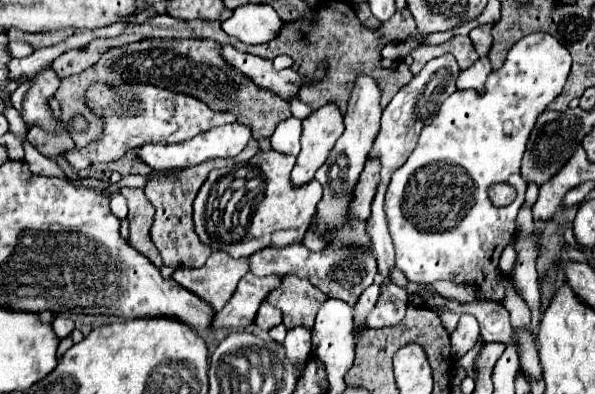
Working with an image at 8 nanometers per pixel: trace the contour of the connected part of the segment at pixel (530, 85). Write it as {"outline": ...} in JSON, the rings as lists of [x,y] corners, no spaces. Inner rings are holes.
{"outline":[[[533,33],[523,37],[509,53],[501,69],[491,71],[483,93],[473,89],[455,91],[447,97],[437,117],[421,131],[415,151],[401,165],[387,187],[385,211],[395,245],[395,265],[409,281],[433,283],[439,279],[455,285],[473,287],[475,301],[503,303],[505,287],[499,281],[499,257],[515,235],[517,211],[525,201],[525,179],[521,177],[521,157],[535,127],[537,117],[563,91],[571,69],[569,51],[549,33]],[[491,183],[509,183],[517,189],[517,197],[507,207],[493,207],[487,199]]]}

